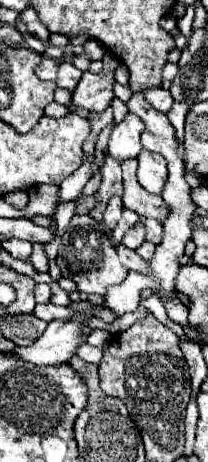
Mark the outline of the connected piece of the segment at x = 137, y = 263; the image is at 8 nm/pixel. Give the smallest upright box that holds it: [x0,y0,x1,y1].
[118,246,150,272]

